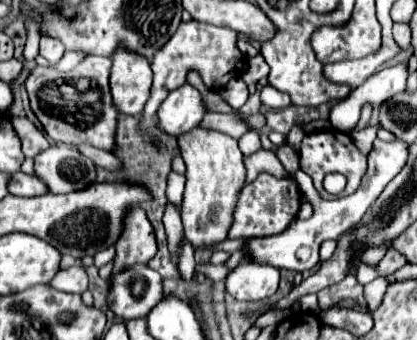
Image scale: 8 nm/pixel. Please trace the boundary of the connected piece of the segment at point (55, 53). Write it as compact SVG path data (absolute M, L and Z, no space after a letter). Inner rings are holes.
M42 37L40 39L40 55L46 57L50 61L50 65L56 65L60 61L60 57L64 55L62 41L58 41L54 37Z

